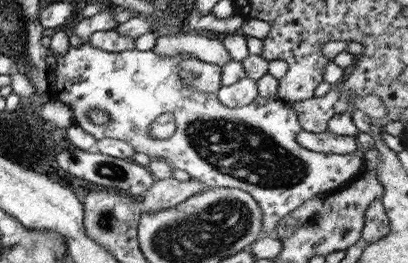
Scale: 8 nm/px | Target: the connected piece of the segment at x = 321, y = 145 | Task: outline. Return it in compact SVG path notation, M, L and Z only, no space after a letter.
M300 130L295 134L295 141L301 148L313 152L346 155L360 151L360 143L356 136L339 136L339 134L333 134L327 130L324 132Z

